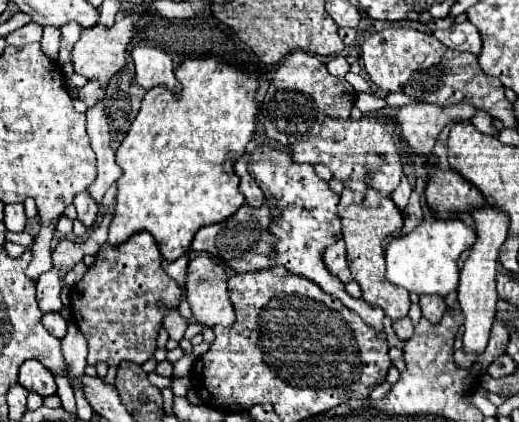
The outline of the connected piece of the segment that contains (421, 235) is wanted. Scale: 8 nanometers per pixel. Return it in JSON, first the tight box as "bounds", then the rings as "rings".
{"bounds":[386,217,476,297],"rings":[[[430,217],[422,221],[412,233],[390,241],[386,249],[386,279],[392,285],[404,287],[406,291],[416,295],[446,297],[458,287],[460,255],[462,251],[472,247],[474,241],[476,241],[476,233],[470,227],[466,227],[460,219],[440,221]]]}

